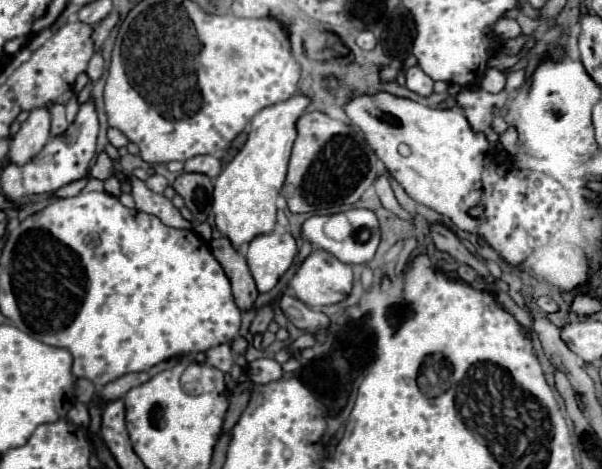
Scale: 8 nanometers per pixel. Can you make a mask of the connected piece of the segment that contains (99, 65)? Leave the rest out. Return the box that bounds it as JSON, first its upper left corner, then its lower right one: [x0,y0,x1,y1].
[87,55,103,83]

